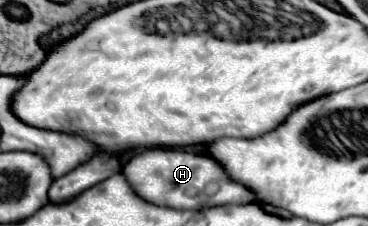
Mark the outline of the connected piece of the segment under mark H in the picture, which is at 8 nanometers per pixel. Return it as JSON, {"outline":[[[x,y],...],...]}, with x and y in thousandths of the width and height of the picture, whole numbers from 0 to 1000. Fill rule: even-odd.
{"outline":[[[391,664],[364,673],[332,735],[332,770],[353,832],[397,894],[451,912],[473,929],[549,929],[603,903],[674,903],[690,867],[652,814],[620,796],[603,743],[565,690],[500,673],[500,664]]]}

